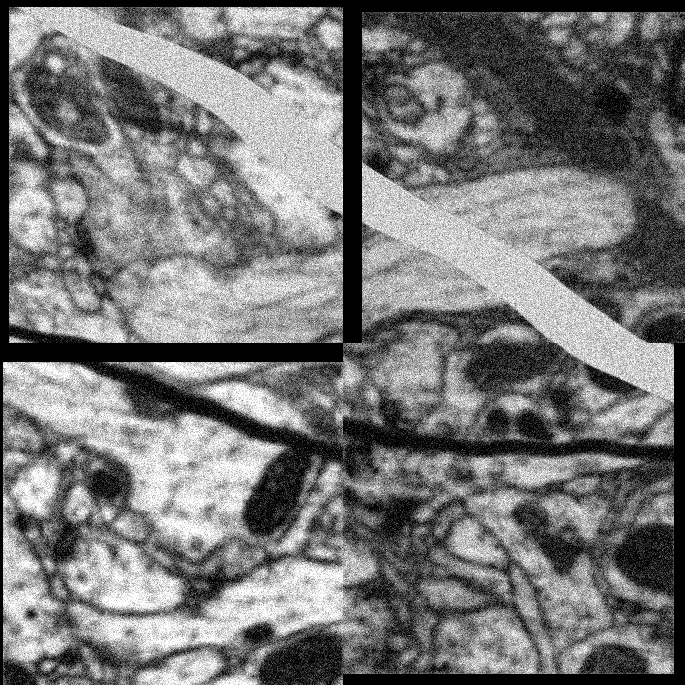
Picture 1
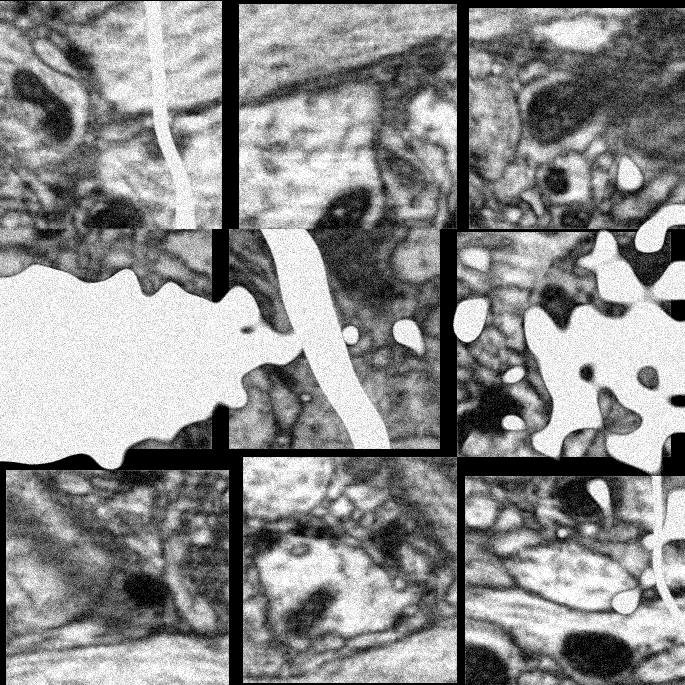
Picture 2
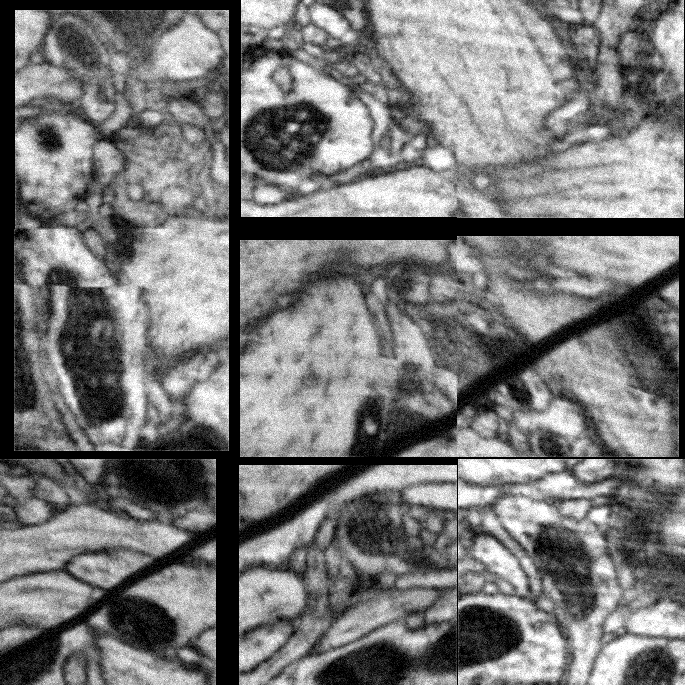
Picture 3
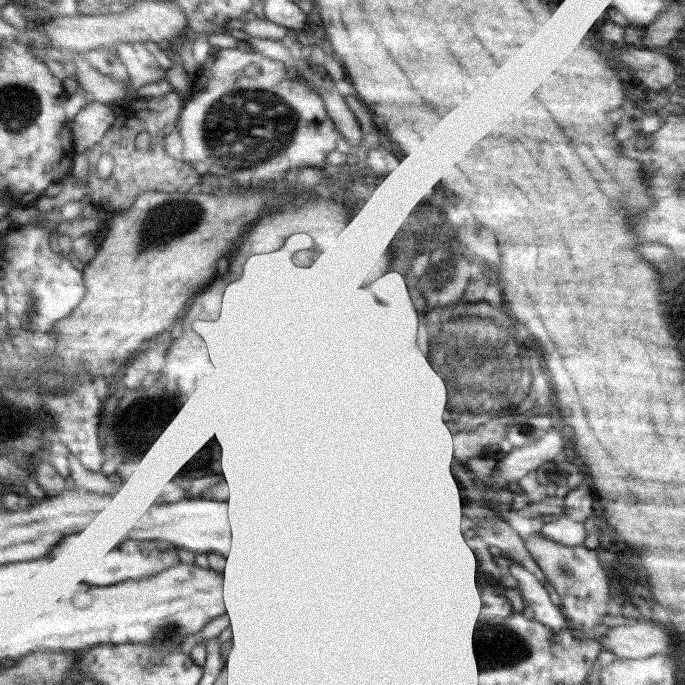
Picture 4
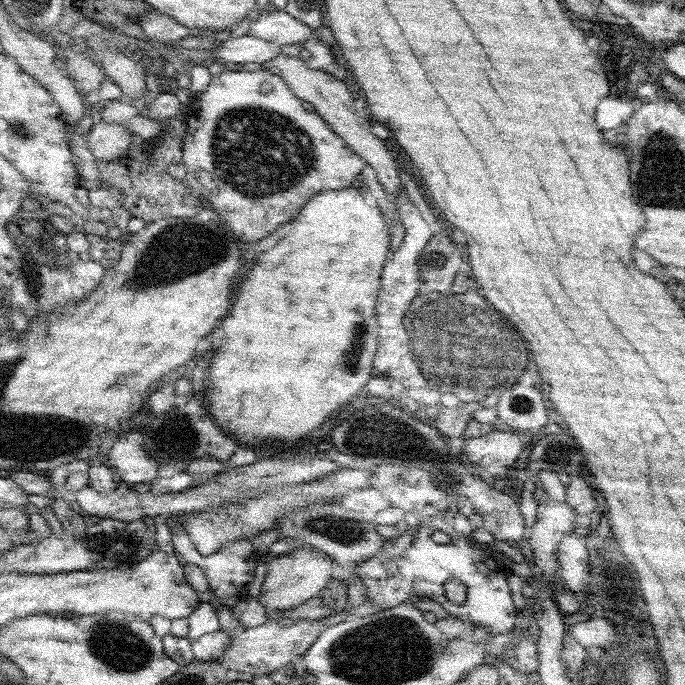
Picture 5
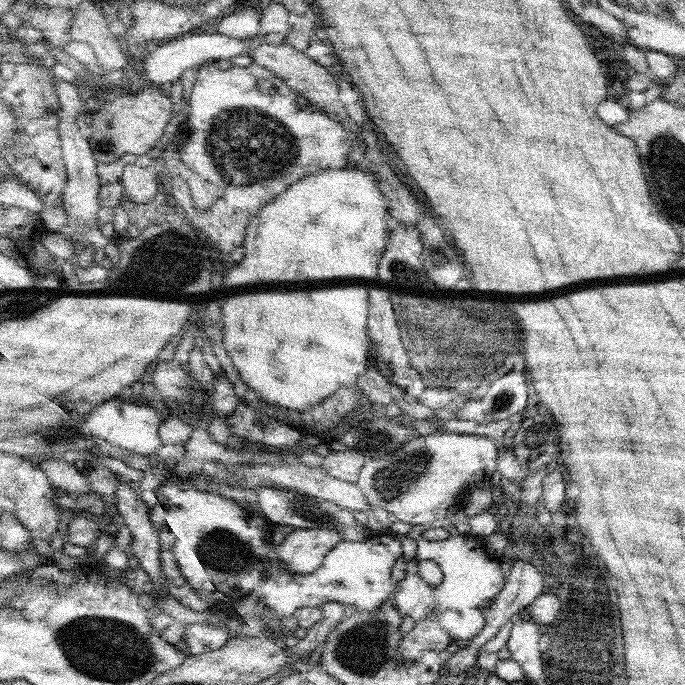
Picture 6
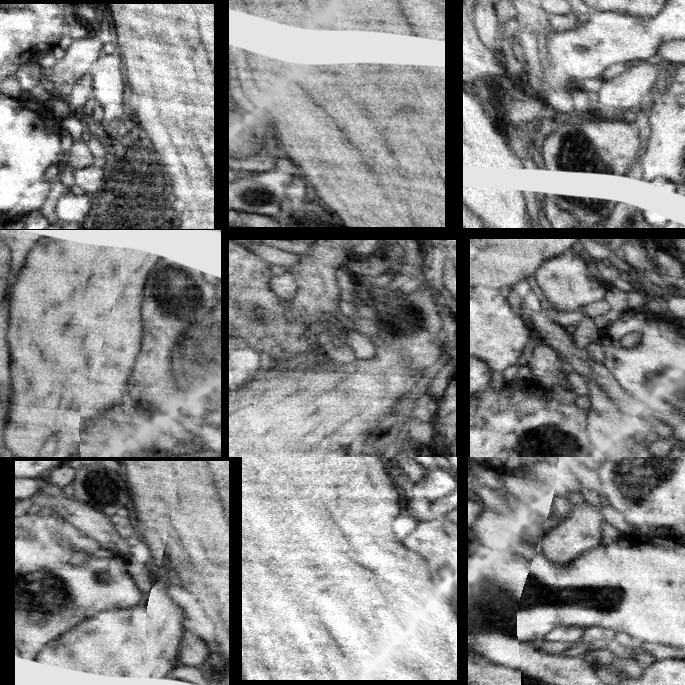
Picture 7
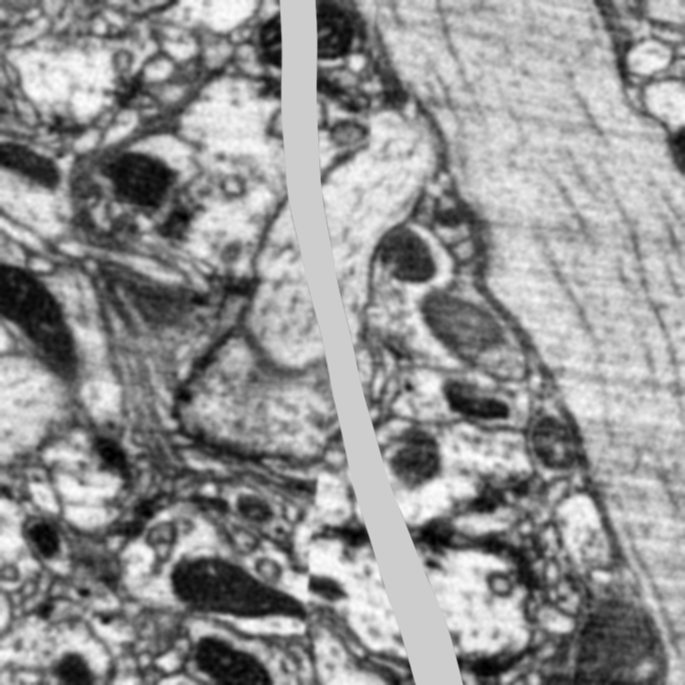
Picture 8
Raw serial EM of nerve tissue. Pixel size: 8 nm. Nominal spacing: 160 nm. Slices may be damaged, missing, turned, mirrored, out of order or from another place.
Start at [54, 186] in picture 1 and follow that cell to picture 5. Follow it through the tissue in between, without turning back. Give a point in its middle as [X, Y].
[109, 143]

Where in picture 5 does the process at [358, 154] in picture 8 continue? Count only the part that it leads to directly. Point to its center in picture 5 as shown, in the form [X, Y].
[299, 343]

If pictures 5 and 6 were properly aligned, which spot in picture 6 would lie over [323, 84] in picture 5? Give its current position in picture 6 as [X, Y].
[308, 80]

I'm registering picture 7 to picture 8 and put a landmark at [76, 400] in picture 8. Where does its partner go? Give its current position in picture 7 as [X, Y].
[327, 429]

